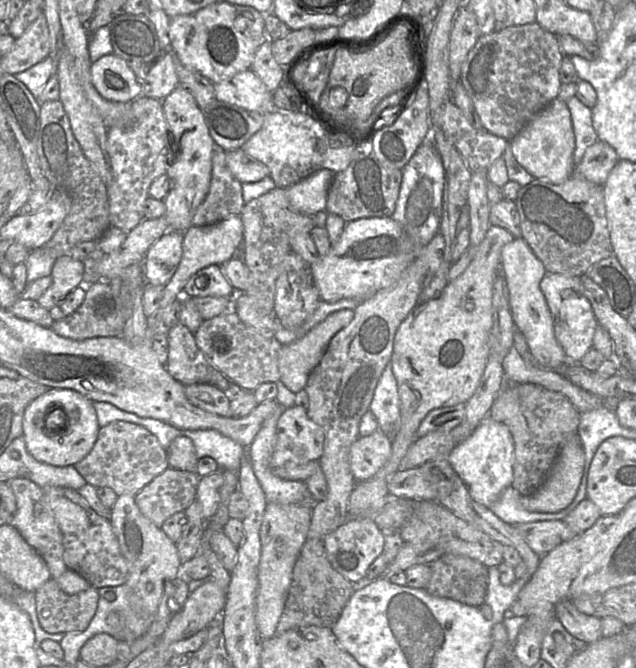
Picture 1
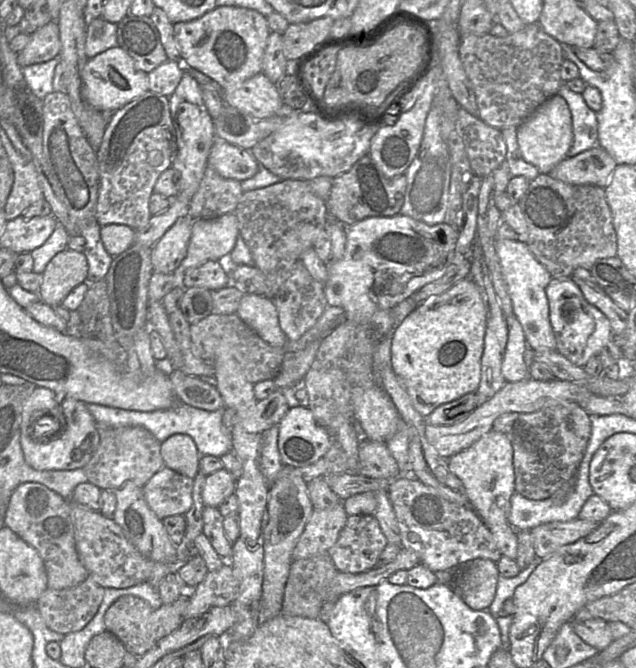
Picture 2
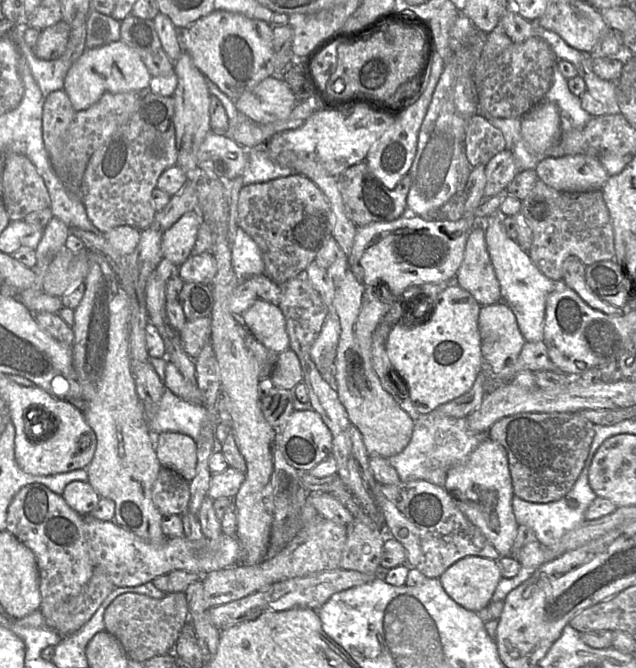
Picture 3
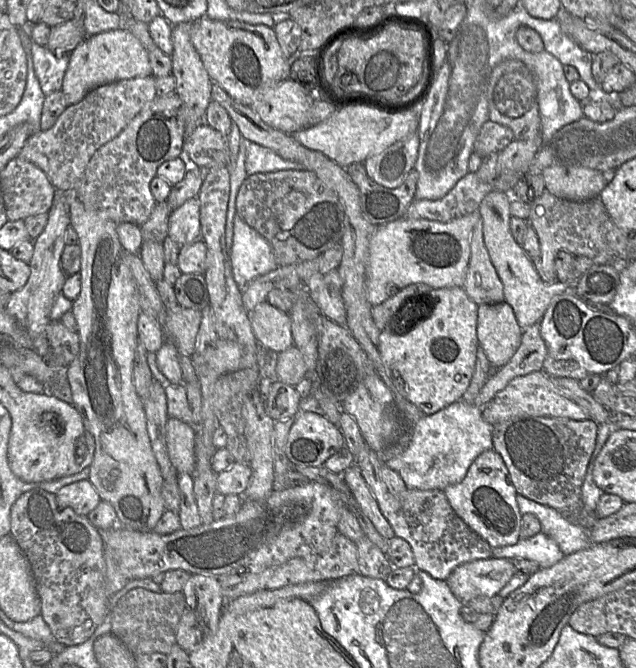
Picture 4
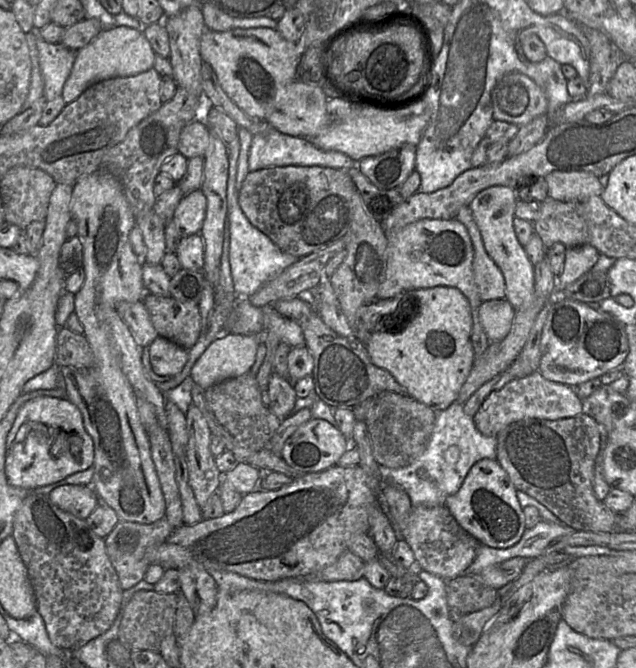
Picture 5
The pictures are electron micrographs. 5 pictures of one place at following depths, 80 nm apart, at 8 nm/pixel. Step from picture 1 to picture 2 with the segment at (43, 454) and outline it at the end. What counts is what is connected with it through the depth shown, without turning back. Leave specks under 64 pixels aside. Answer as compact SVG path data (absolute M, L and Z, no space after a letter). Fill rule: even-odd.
M35 387L24 401L19 432L25 462L40 471L82 468L92 458L100 441L97 422L85 402L72 398L60 399L53 391L42 387ZM44 415L48 415L58 422L56 425L58 430L47 438L35 438L32 436L33 427L37 428L37 425L42 425Z

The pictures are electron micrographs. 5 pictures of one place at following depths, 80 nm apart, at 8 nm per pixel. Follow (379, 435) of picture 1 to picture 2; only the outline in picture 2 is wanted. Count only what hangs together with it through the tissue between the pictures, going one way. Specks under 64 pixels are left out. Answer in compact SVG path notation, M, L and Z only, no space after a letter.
M361 438L358 446L358 474L371 478L398 478L402 475L387 443Z

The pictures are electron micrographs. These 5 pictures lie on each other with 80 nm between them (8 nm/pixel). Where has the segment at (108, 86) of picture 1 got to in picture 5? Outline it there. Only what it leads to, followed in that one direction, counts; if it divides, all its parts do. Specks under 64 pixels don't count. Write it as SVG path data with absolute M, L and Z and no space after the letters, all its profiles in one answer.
M128 27L104 29L89 44L77 50L71 73L62 91L65 104L72 103L95 83L115 77L134 76L151 69L155 56L141 30Z

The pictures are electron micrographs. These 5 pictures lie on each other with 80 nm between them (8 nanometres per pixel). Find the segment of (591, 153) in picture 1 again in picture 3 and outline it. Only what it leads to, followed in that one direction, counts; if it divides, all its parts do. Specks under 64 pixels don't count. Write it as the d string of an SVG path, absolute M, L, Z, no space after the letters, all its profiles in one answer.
M585 154L540 158L535 171L545 184L564 192L601 190L609 179L600 157Z

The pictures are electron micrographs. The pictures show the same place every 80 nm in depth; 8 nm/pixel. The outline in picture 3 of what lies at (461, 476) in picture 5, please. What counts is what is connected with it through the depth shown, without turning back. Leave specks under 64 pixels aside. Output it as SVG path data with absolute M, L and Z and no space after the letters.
M434 410L420 415L414 421L408 444L400 453L387 459L390 465L396 469L401 481L425 480L435 485L443 485L448 469L464 463L486 437L488 437L487 434L470 432L467 428L466 418L453 418L439 410Z

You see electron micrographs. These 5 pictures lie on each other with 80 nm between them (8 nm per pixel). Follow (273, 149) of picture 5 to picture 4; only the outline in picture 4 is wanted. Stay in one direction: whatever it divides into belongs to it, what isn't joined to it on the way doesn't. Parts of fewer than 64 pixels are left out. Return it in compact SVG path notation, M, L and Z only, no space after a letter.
M251 142L247 149L245 169L247 176L280 170L304 170L298 162L283 159L274 151Z

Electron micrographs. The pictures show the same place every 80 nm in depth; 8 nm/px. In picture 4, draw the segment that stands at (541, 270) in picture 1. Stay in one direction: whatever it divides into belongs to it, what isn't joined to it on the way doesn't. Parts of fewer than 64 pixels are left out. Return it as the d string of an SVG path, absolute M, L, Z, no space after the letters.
M492 190L482 199L478 210L483 224L484 245L502 282L504 301L512 307L518 325L524 331L531 325L541 321L554 296L573 291L570 289L570 285L559 280L553 283L542 281L532 261L511 234L510 218L512 215L510 214L510 201L510 193Z

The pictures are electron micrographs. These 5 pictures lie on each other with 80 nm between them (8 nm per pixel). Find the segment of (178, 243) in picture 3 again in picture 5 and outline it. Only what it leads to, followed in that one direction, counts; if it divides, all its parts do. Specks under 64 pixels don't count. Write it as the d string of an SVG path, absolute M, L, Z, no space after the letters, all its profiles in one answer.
M201 189L185 195L180 200L172 220L178 228L181 238L200 233L206 206L206 197Z

